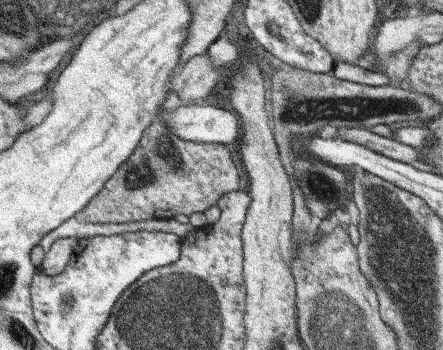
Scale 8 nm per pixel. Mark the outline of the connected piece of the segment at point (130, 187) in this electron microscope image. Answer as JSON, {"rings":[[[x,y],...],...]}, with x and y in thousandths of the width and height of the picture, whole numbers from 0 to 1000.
{"rings":[[[352,334],[352,343],[343,343],[343,351],[325,366],[314,420],[307,420],[298,443],[262,480],[260,500],[235,523],[230,546],[199,580],[196,591],[190,591],[185,606],[172,606],[172,614],[199,637],[280,637],[343,623],[386,629],[400,609],[420,617],[442,606],[458,609],[476,586],[488,586],[503,554],[542,543],[551,514],[551,471],[542,471],[542,449],[533,449],[528,417],[409,400],[388,380],[388,366],[370,340]]]}

